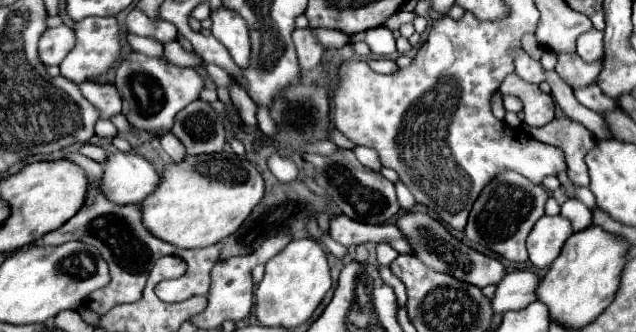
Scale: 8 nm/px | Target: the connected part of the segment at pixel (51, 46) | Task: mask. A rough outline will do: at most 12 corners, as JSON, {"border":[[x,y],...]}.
{"border":[[48,28],[38,44],[44,66],[58,66],[74,48],[74,30]]}

